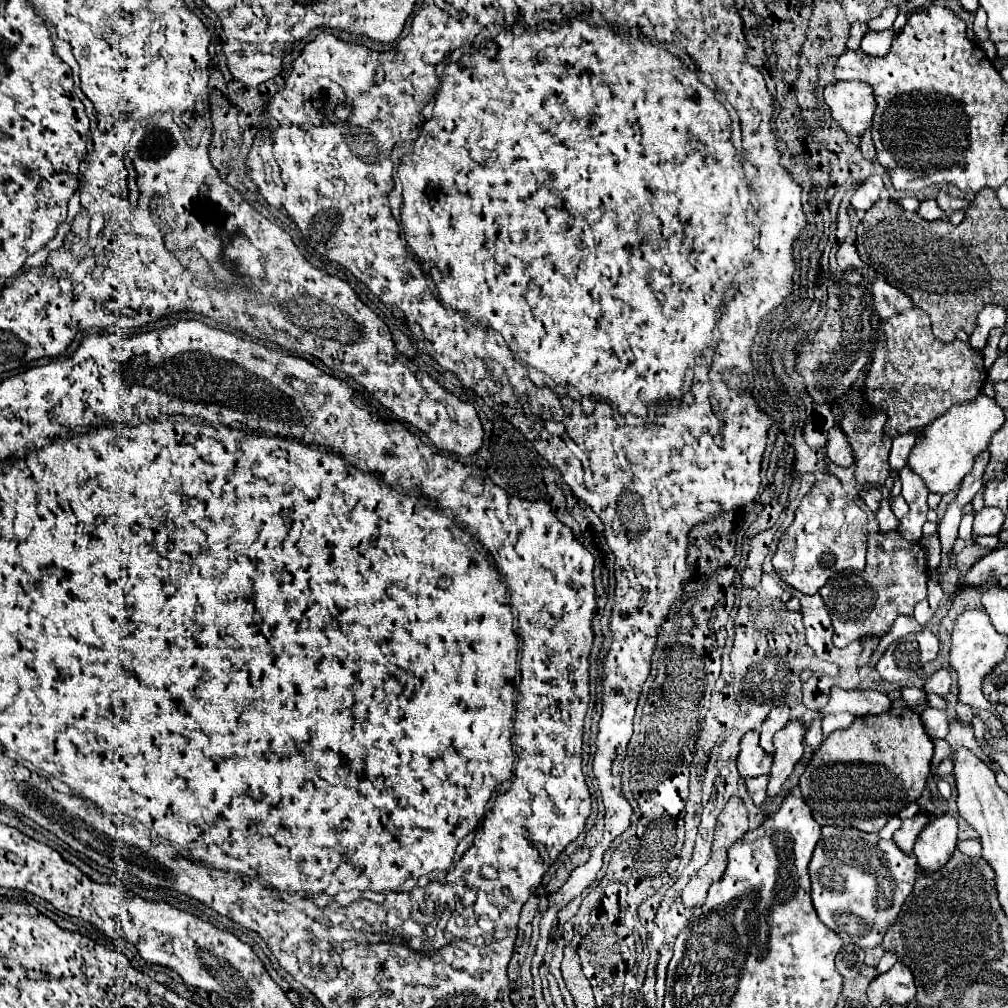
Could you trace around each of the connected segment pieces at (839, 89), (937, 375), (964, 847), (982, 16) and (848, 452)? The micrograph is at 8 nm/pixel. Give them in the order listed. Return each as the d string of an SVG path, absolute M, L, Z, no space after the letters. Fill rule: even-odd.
M836 81L824 89L824 101L830 107L834 121L838 121L848 135L860 137L872 127L876 99L868 83Z
M914 307L910 311L894 315L888 321L882 321L882 335L872 353L870 371L864 381L864 399L868 405L888 413L886 433L894 437L894 435L902 435L902 433L926 427L928 423L932 423L932 419L938 419L940 415L944 415L944 411L948 411L948 407L952 405L976 399L984 383L986 383L986 369L984 369L982 353L974 349L970 343L962 343L958 339L952 343L940 343L932 335L928 315L918 307ZM888 351L902 351L902 353L896 355L894 359L888 359Z
M976 839L960 841L960 843L958 843L958 849L960 849L964 855L968 855L968 857L976 857L976 855L980 855L980 841L976 841Z
M979 6L975 13L973 25L975 36L979 40L986 41L989 39L990 33L987 28L987 14L981 6Z
M834 425L828 433L826 457L838 467L850 467L852 465L852 449L850 449L850 445L848 445L848 441L838 425Z

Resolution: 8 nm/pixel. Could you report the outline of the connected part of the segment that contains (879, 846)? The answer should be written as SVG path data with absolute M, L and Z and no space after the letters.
M822 827L822 837L814 849L810 861L810 881L812 881L812 903L814 909L844 943L854 943L864 949L878 947L884 939L884 931L892 927L896 915L918 877L918 863L914 855L908 855L896 847L894 841L884 841L876 833L862 833L852 827Z

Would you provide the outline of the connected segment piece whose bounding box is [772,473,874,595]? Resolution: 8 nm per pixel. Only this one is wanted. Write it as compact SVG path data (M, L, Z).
M826 473L824 479L816 481L812 491L796 509L796 519L784 531L772 557L772 565L788 585L806 595L814 595L834 573L848 567L864 567L866 535L870 531L874 531L874 523L868 521L866 513L858 507L856 501L846 497L842 483Z

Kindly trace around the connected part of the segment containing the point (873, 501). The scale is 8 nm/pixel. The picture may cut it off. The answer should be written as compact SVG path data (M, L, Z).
M870 489L870 491L866 491L866 493L862 495L862 499L864 499L864 503L866 503L872 511L878 511L878 509L880 509L880 501L882 501L882 493L880 493L880 489Z

